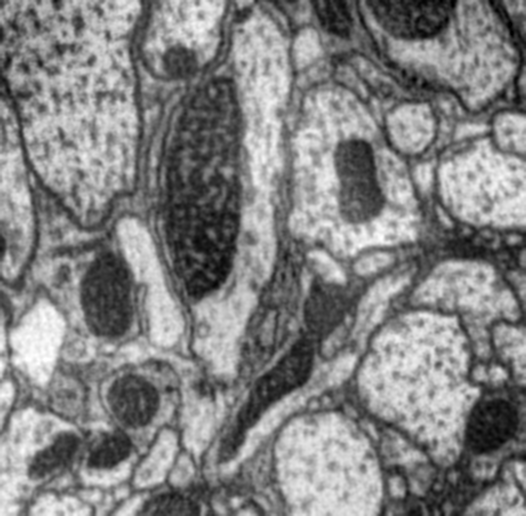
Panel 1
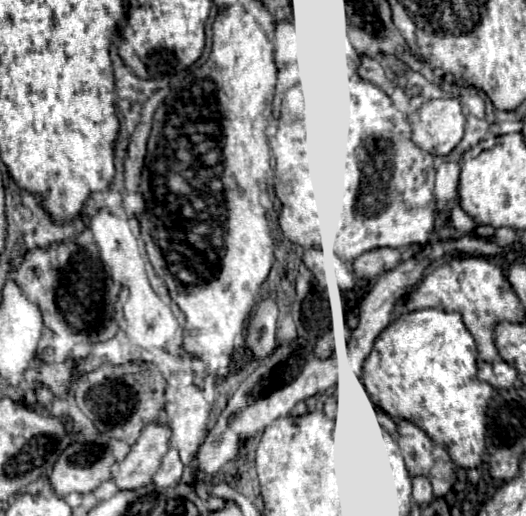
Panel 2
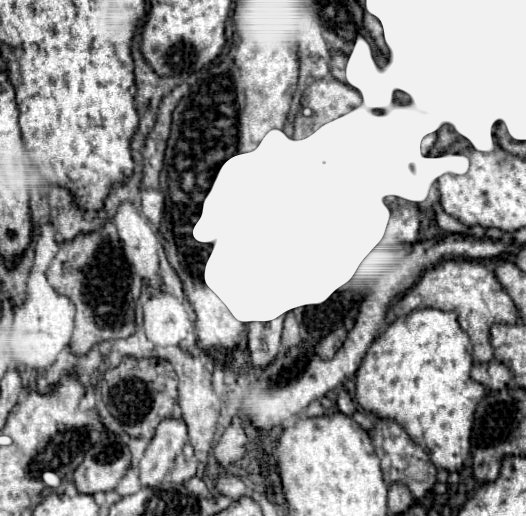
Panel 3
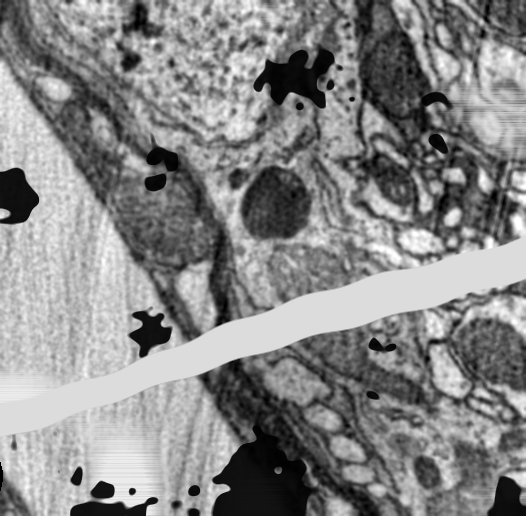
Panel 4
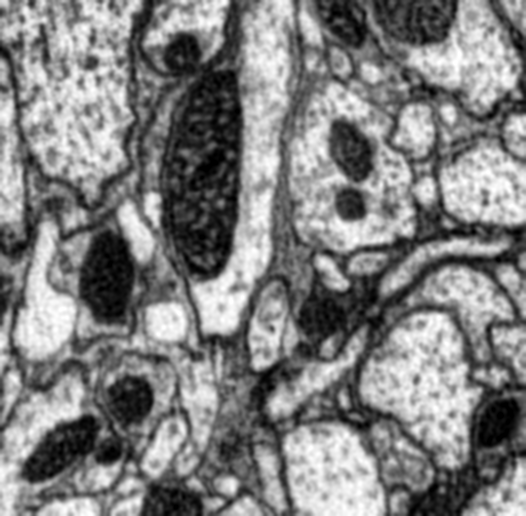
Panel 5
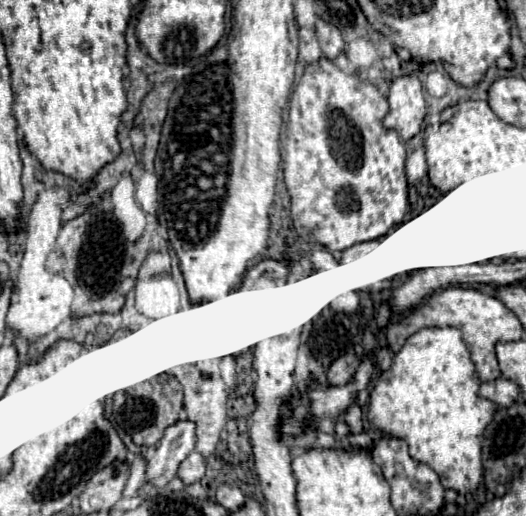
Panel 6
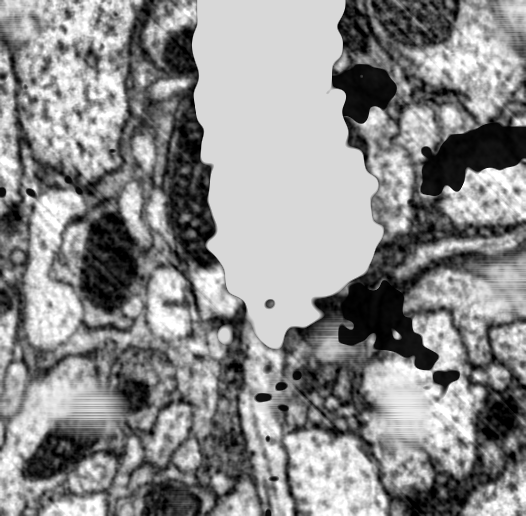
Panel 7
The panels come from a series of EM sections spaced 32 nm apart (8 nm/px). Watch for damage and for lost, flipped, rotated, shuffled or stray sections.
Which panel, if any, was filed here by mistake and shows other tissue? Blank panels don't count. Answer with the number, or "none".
4

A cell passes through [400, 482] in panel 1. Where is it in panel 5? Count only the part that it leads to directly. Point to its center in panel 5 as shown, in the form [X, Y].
[401, 503]

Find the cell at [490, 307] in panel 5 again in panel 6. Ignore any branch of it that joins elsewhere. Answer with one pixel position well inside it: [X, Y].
[486, 323]

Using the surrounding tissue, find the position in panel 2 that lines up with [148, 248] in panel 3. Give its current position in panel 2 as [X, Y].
[129, 250]

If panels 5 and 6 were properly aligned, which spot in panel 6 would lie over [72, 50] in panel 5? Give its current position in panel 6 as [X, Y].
[65, 35]

